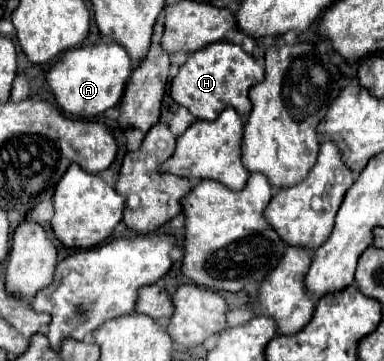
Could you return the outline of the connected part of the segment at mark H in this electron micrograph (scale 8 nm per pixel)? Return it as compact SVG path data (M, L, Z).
M213 43L205 49L191 53L187 63L179 69L179 75L171 83L171 97L175 103L187 107L197 119L217 119L219 113L227 107L233 107L239 115L251 113L249 89L263 81L263 67L257 65L239 45L231 43Z

